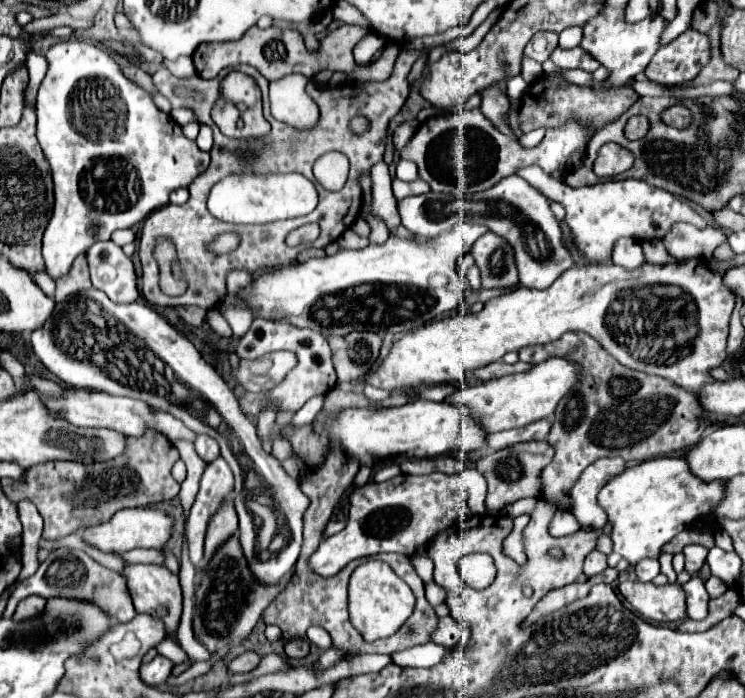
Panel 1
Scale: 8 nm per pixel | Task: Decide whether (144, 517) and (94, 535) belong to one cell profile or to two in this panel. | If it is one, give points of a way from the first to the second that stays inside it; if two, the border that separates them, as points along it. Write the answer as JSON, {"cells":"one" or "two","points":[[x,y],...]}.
{"cells":"one","points":[[121,537]]}

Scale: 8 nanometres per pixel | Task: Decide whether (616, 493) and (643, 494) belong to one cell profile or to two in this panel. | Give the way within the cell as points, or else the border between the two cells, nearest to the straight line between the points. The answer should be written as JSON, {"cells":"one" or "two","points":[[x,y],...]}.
{"cells":"one","points":[[629,490]]}

